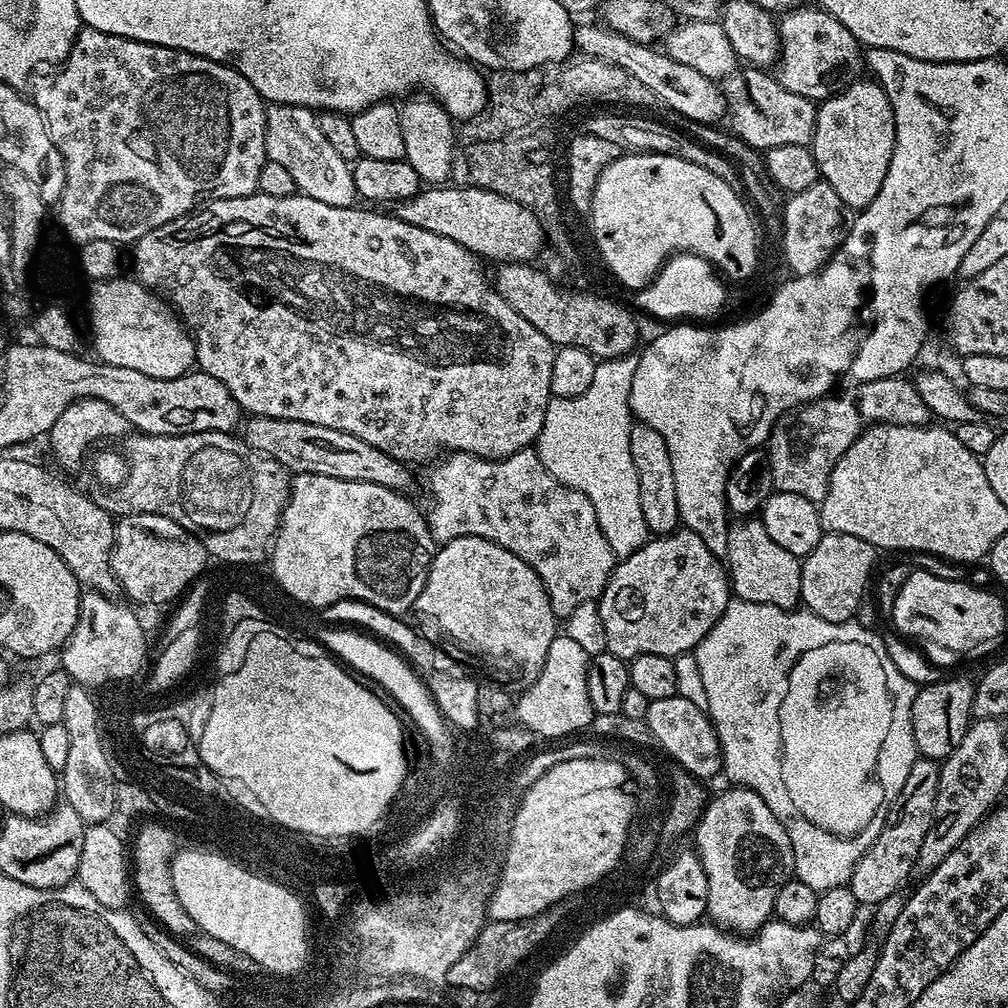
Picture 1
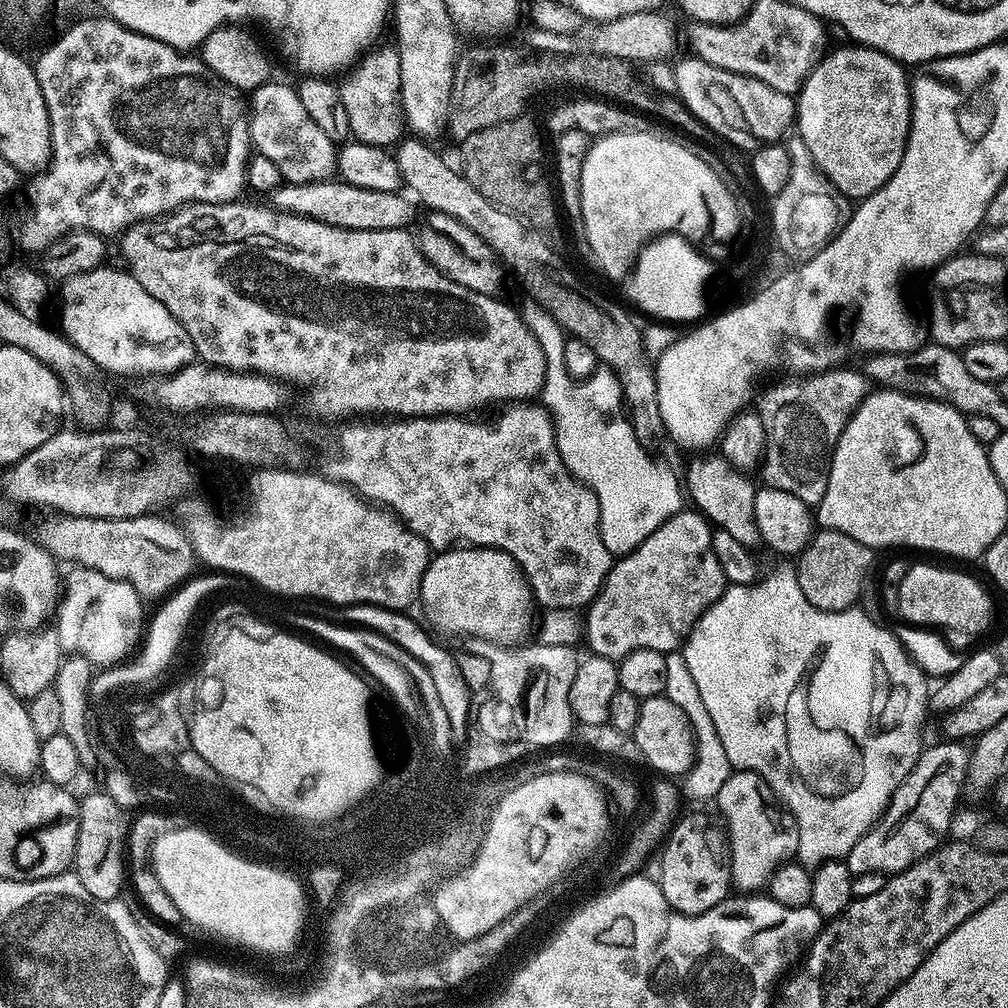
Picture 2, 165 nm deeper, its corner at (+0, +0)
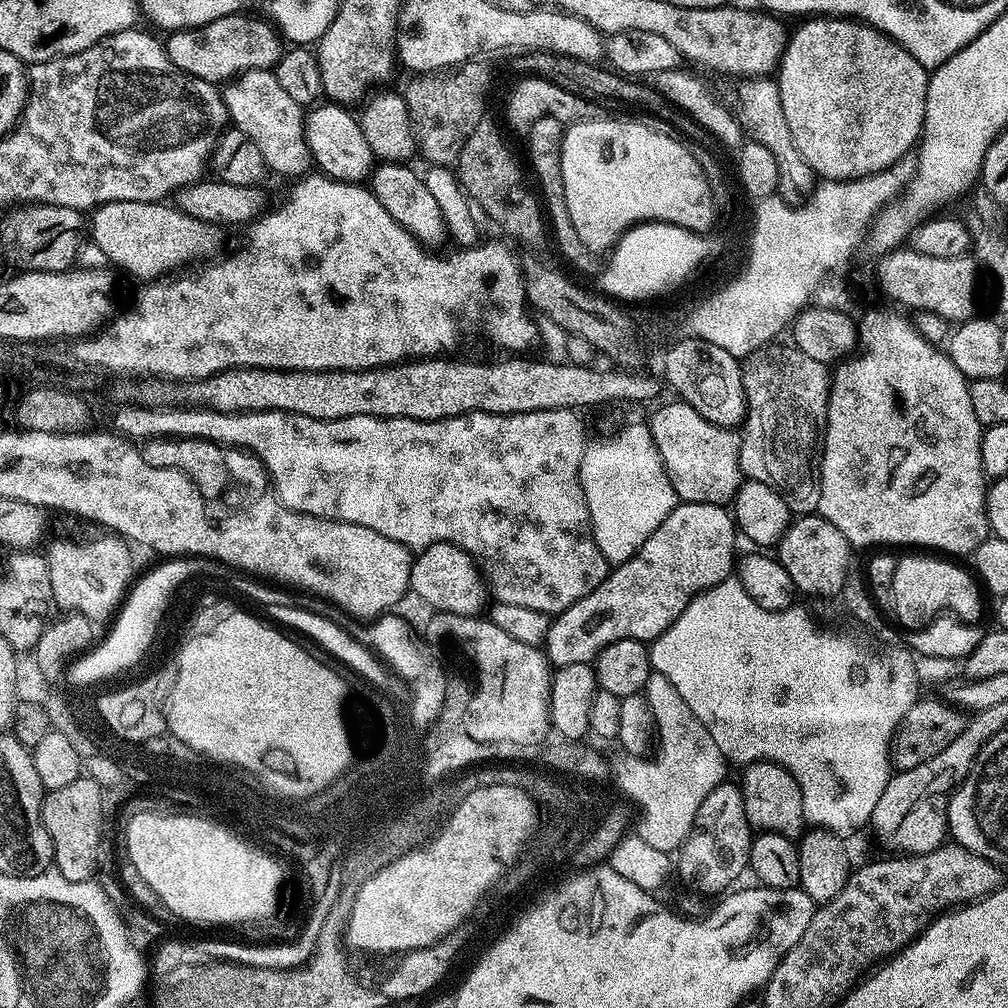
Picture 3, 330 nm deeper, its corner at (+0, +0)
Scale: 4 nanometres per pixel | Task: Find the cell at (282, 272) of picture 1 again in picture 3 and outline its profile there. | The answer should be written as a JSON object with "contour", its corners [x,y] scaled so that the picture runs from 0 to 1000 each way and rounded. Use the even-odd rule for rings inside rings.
{"contour":[[[105,200],[90,207],[89,214],[91,219],[86,219],[85,226],[91,229],[96,248],[109,261],[136,274],[139,280],[162,276],[183,264],[178,262],[186,258],[209,255],[218,242],[219,223],[188,216],[165,200]]]}

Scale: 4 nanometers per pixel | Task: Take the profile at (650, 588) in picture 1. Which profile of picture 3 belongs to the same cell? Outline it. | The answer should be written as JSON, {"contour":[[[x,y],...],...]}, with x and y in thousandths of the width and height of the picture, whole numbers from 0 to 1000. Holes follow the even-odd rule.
{"contour":[[[688,498],[672,499],[671,504],[637,538],[637,542],[620,560],[610,561],[603,571],[581,593],[569,597],[561,607],[553,607],[544,620],[544,628],[538,640],[538,646],[544,653],[545,660],[557,663],[569,661],[569,657],[587,659],[591,651],[600,643],[614,635],[652,635],[664,621],[683,606],[683,599],[693,587],[712,581],[717,575],[727,570],[728,561],[732,556],[730,548],[732,525],[723,505],[717,500],[697,500]]]}

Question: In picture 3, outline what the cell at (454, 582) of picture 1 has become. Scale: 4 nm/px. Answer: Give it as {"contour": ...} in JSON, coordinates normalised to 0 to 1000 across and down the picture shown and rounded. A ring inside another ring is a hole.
{"contour":[[[429,540],[410,555],[407,583],[426,599],[426,604],[435,607],[471,611],[481,602],[482,580],[472,557],[449,540]]]}

